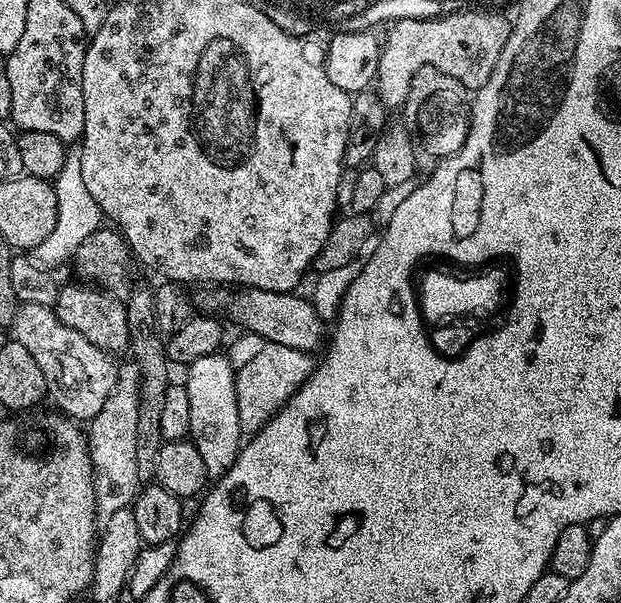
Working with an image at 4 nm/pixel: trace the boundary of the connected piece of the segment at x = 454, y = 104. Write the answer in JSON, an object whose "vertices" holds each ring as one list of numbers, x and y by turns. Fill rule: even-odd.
{"vertices":[[422,67,417,69,417,73,413,73,413,81,407,87,407,99,401,108,401,115,411,133,411,138,414,140,418,166,424,172,430,173,434,171,439,160,456,155,465,141,467,127,471,123,469,92,461,85,461,81,449,77,449,73,441,73,441,69,436,67]]}

